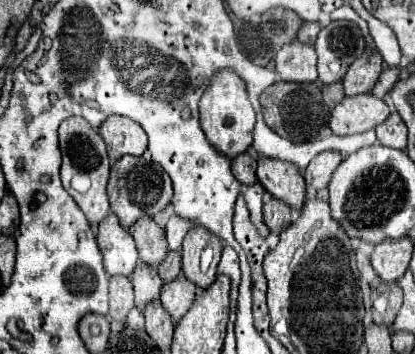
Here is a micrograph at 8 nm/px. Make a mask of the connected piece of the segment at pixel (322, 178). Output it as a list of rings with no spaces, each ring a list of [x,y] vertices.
[[[323,151],[319,153],[309,167],[305,169],[305,181],[307,185],[311,185],[315,191],[325,189],[325,185],[329,185],[329,177],[333,177],[333,169],[337,169],[337,165],[343,161],[343,157],[337,151]]]

